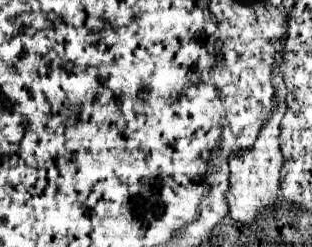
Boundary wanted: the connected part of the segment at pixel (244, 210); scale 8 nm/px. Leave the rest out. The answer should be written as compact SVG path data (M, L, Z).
M273 79L273 85L277 89L277 97L279 97L279 109L273 113L273 117L269 119L269 123L263 127L263 131L259 133L255 145L247 151L243 151L243 155L231 155L229 159L229 191L225 195L227 205L229 205L229 217L241 225L253 225L257 221L257 217L265 211L271 209L275 205L275 201L279 199L279 171L283 165L283 155L279 151L279 123L285 111L283 99L285 99L285 85L281 79Z

